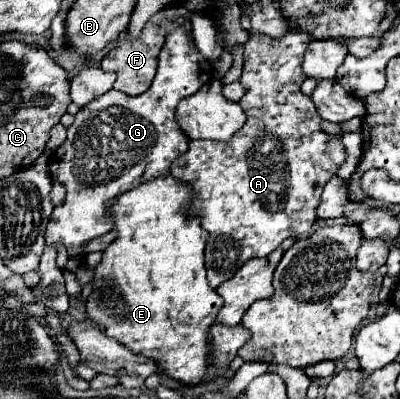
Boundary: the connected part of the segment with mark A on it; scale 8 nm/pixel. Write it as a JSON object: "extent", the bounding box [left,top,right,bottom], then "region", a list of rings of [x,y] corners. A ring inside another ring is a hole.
{"extent":[171,30,345,290],"region":[[[289,30],[289,34],[279,40],[265,38],[263,34],[251,34],[245,44],[243,74],[239,78],[245,88],[245,94],[239,100],[239,106],[247,114],[245,126],[227,142],[189,142],[189,150],[171,164],[171,174],[181,182],[187,182],[195,192],[189,214],[199,216],[201,224],[205,224],[205,230],[209,232],[207,280],[213,290],[221,282],[233,278],[247,260],[271,254],[291,234],[309,232],[317,222],[315,208],[319,206],[321,192],[337,172],[337,166],[345,160],[345,148],[339,136],[329,136],[319,128],[321,116],[317,114],[313,100],[299,90],[301,82],[307,78],[301,64],[309,38],[311,36],[307,32],[295,30]]]}

